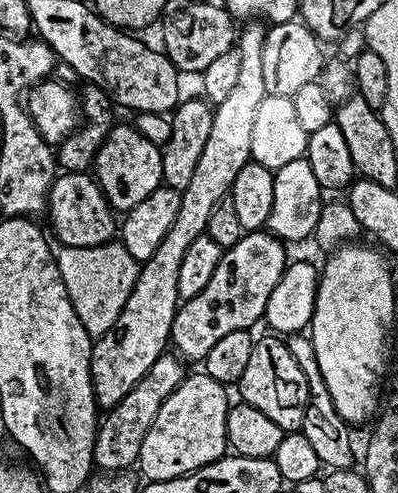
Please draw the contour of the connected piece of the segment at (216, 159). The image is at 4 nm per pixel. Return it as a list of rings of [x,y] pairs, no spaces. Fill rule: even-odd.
[[[247,20],[242,23],[237,34],[237,49],[241,56],[241,65],[237,81],[213,110],[213,128],[209,128],[209,140],[205,140],[205,148],[201,152],[201,160],[197,160],[197,169],[193,172],[193,180],[181,191],[181,208],[177,208],[177,220],[173,220],[173,228],[165,232],[165,240],[157,244],[157,252],[149,256],[147,262],[142,263],[139,275],[129,292],[129,300],[125,300],[125,308],[113,320],[113,324],[104,334],[94,339],[91,347],[91,383],[95,389],[95,401],[100,407],[110,408],[117,405],[121,396],[153,368],[153,360],[157,360],[168,349],[171,341],[171,329],[173,320],[181,305],[181,299],[177,290],[177,278],[180,275],[181,260],[185,252],[196,238],[206,235],[209,218],[213,215],[214,208],[223,198],[231,193],[233,180],[237,180],[237,172],[245,168],[245,164],[251,161],[251,145],[253,144],[253,119],[257,117],[257,107],[261,100],[268,96],[265,88],[265,64],[261,61],[261,52],[265,52],[265,36],[268,27],[259,20]]]

